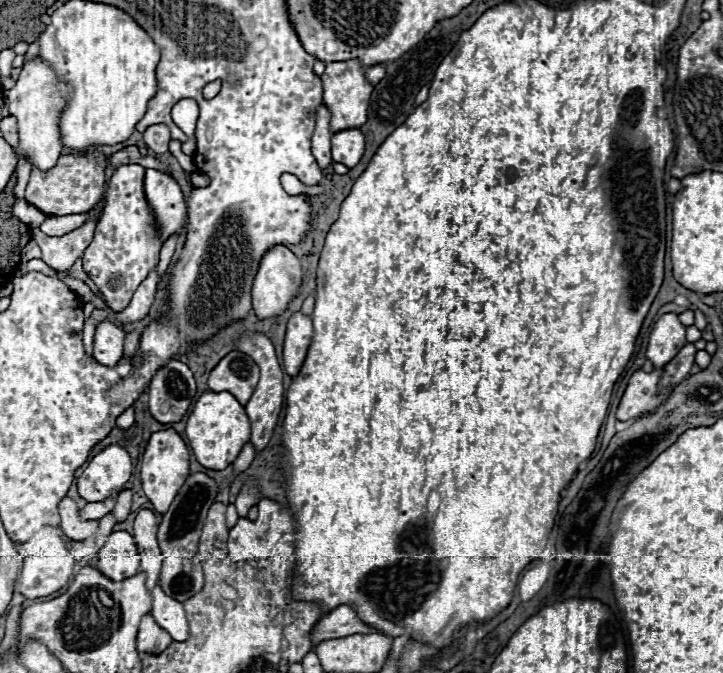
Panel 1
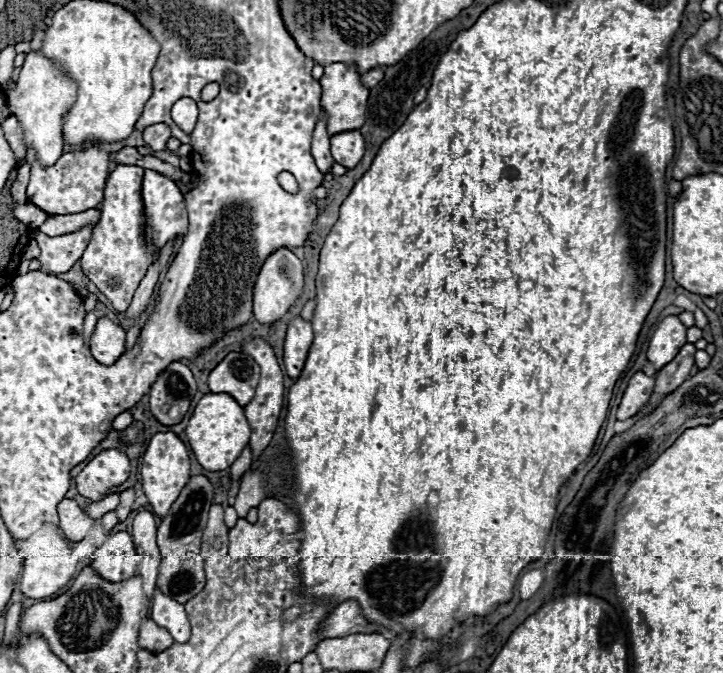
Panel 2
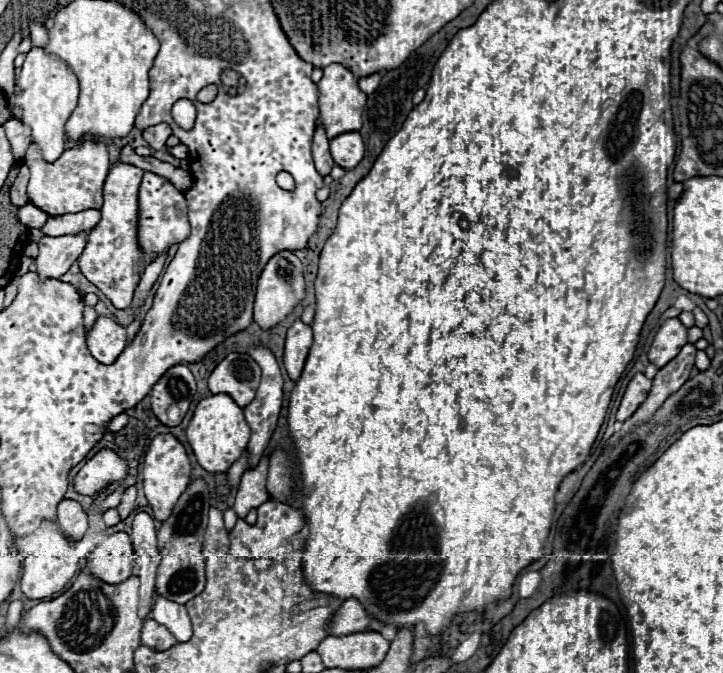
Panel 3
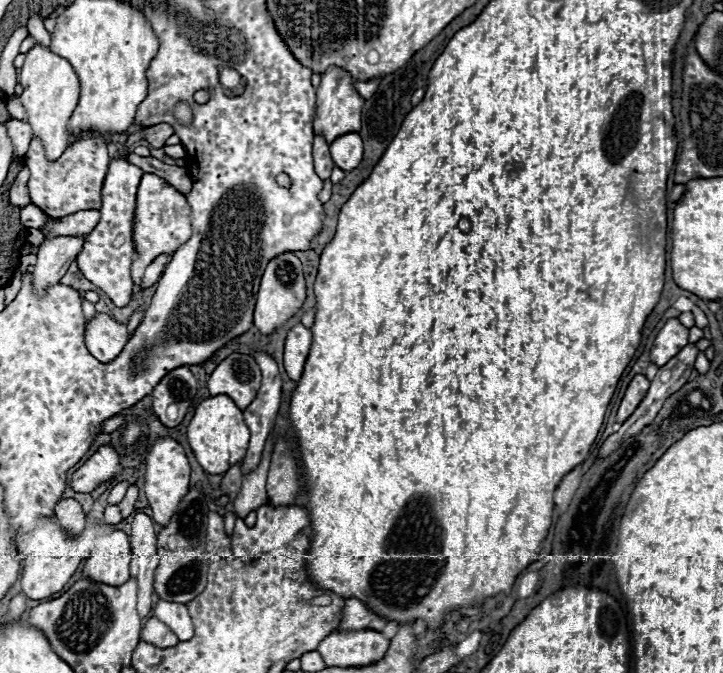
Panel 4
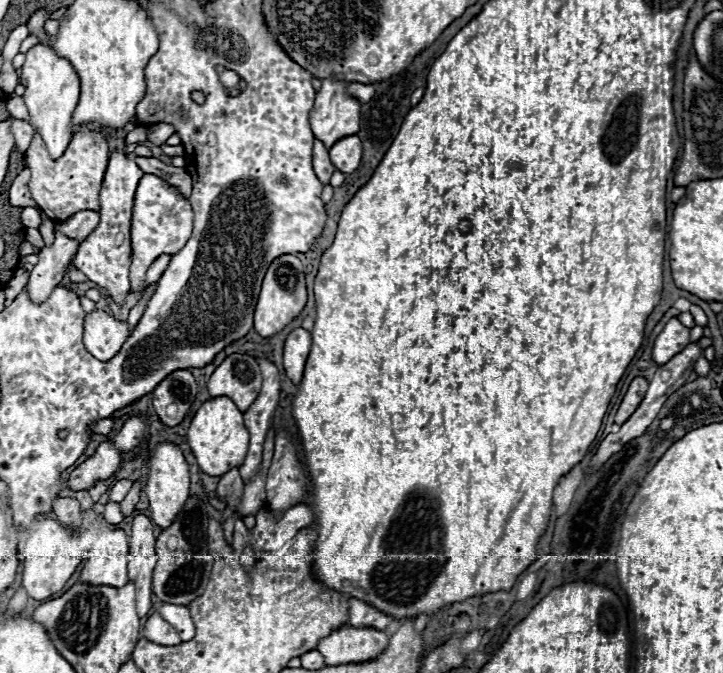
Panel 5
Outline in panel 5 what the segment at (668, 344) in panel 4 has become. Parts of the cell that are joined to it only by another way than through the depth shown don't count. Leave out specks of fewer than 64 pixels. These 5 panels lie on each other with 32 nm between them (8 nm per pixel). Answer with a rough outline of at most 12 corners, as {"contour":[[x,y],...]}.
{"contour":[[678,318],[658,334],[652,360],[666,364],[690,342],[690,328]]}

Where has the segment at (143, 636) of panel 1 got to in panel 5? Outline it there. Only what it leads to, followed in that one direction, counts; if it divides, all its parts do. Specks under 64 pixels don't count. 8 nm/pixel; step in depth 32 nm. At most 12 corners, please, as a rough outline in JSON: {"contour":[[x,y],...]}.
{"contour":[[158,614],[144,624],[144,638],[158,646],[180,644],[178,634]]}

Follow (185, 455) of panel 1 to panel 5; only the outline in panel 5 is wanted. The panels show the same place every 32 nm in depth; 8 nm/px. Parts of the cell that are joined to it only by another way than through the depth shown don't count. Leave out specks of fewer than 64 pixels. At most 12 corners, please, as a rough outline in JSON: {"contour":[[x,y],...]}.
{"contour":[[174,442],[148,458],[152,522],[168,528],[188,496],[188,462]]}

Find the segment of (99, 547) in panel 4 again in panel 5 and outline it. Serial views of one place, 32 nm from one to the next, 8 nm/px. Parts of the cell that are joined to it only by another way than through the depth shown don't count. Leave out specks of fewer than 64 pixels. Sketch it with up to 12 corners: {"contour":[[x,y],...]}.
{"contour":[[102,532],[80,580],[116,588],[128,582],[128,536]]}

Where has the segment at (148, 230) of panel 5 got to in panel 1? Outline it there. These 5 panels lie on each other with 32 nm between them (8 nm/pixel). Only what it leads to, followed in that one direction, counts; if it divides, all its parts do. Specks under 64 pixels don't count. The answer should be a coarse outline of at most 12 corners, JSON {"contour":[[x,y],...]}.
{"contour":[[146,168],[144,192],[162,238],[184,230],[186,202],[166,172]]}

